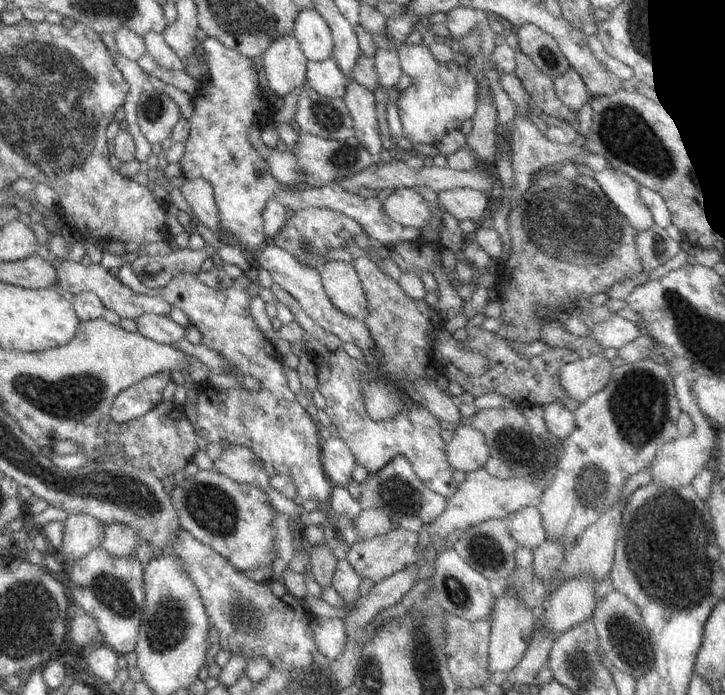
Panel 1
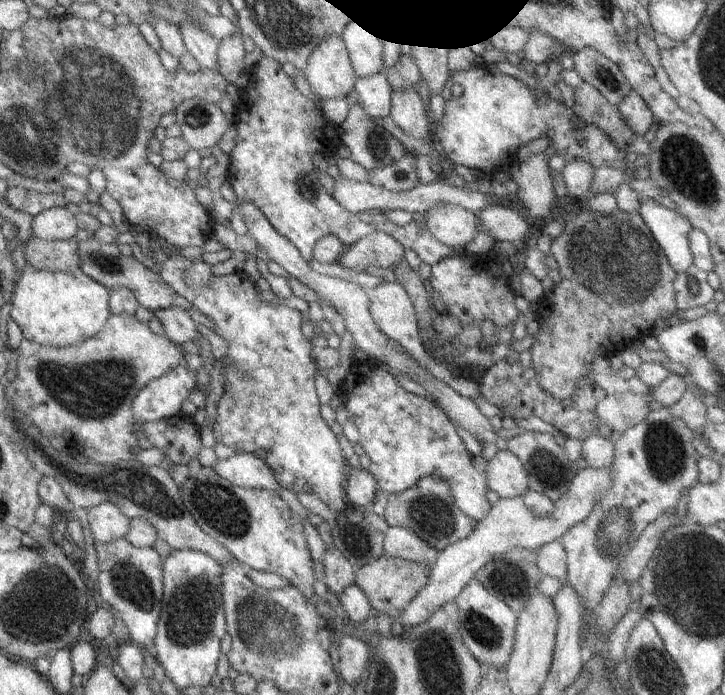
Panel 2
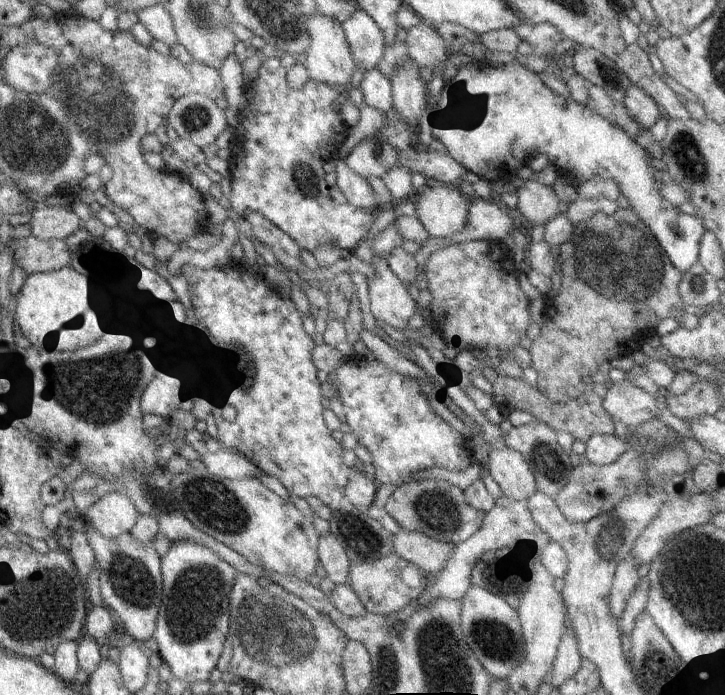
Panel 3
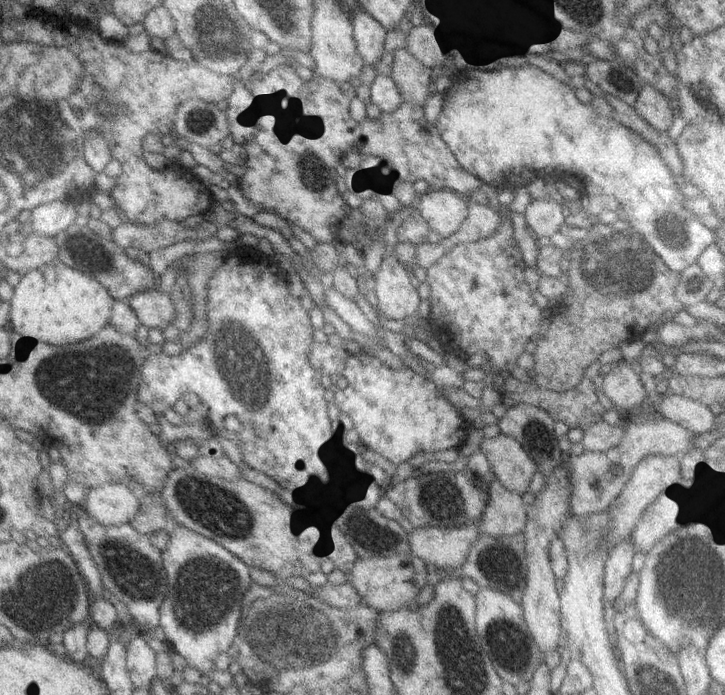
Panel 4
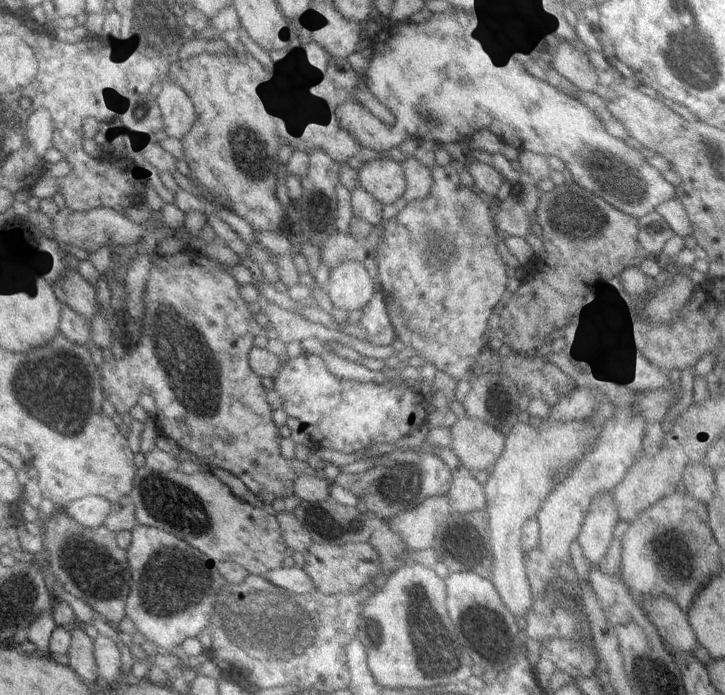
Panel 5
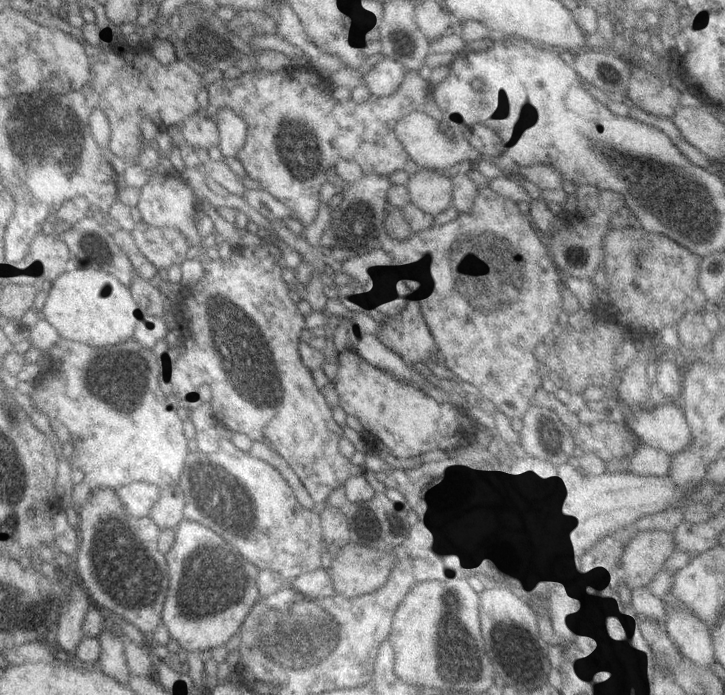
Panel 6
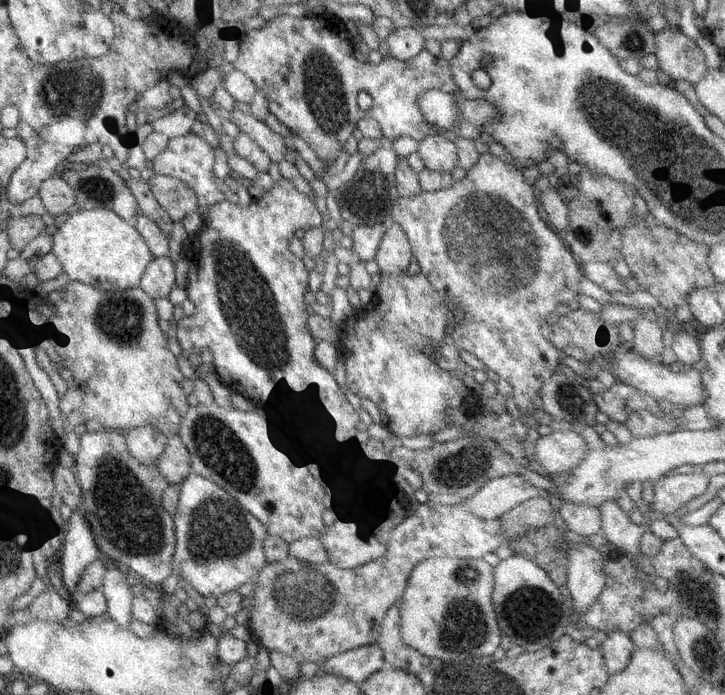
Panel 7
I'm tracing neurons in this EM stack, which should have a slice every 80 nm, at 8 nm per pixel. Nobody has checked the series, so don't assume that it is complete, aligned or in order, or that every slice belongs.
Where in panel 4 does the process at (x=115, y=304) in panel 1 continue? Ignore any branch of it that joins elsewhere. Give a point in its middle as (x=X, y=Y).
(x=79, y=249)

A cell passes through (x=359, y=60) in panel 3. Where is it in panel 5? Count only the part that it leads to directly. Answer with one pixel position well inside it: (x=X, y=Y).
(x=292, y=3)

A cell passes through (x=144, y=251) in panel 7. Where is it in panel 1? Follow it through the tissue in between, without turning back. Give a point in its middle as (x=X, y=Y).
(x=22, y=320)

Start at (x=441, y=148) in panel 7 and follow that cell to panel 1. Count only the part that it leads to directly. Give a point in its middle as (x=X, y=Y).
(x=404, y=207)

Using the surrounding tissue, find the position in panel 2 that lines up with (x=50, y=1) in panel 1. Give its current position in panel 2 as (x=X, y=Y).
(x=100, y=1)

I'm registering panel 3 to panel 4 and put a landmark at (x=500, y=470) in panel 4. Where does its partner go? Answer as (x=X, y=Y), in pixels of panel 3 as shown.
(x=507, y=482)

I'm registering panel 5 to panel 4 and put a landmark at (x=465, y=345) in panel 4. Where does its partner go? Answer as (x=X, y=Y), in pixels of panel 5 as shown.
(x=423, y=326)

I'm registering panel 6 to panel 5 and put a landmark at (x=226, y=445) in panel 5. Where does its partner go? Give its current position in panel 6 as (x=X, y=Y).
(x=283, y=435)

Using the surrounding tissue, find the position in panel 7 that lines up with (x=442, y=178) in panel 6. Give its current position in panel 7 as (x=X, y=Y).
(x=449, y=149)

